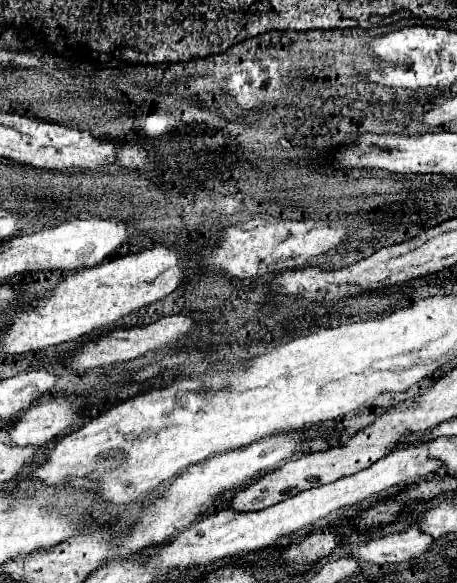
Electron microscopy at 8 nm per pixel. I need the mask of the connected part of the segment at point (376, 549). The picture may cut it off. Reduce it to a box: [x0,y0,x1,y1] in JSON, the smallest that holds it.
[354,528,434,564]

